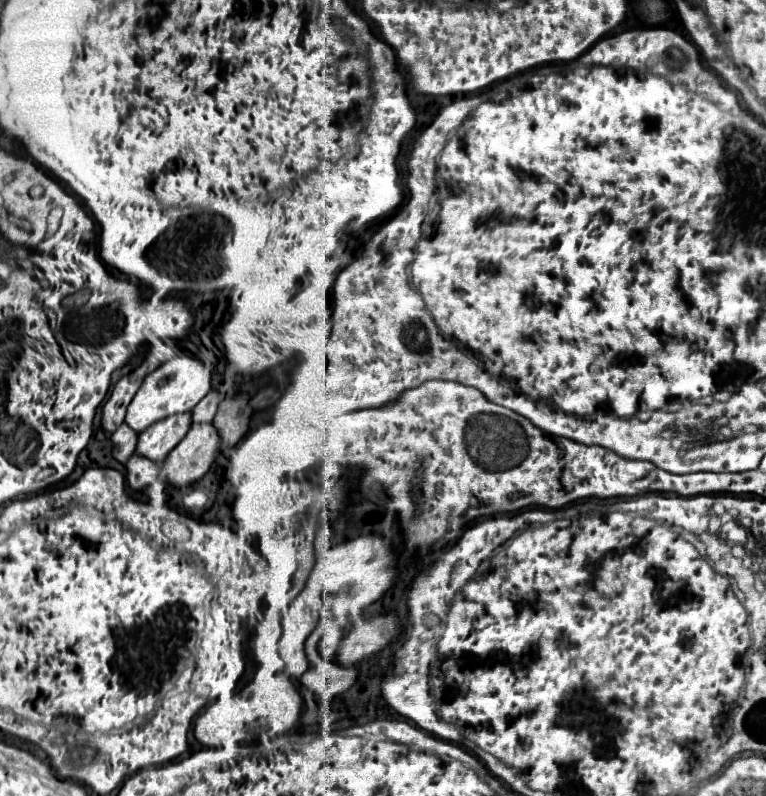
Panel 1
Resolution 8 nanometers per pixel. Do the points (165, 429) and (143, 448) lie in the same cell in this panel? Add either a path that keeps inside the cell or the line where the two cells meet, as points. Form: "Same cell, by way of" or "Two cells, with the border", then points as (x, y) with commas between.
Same cell, by way of (155, 439)

